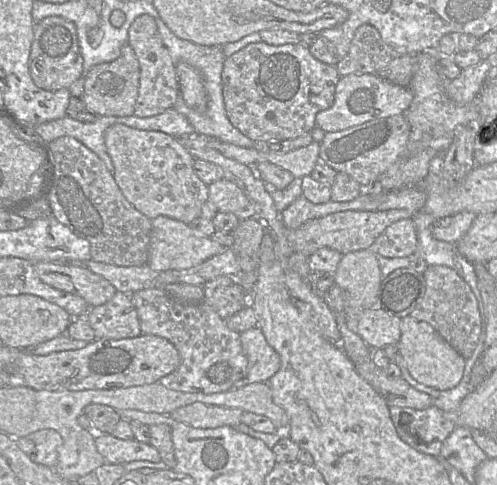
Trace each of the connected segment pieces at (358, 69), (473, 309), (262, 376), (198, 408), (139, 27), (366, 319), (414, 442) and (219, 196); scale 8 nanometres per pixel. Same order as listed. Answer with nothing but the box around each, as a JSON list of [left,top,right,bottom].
[[335,24,417,87],[409,265,480,359],[231,327,279,389],[170,402,243,429],[128,14,179,118],[357,307,401,349],[389,405,456,457],[208,178,257,221]]

